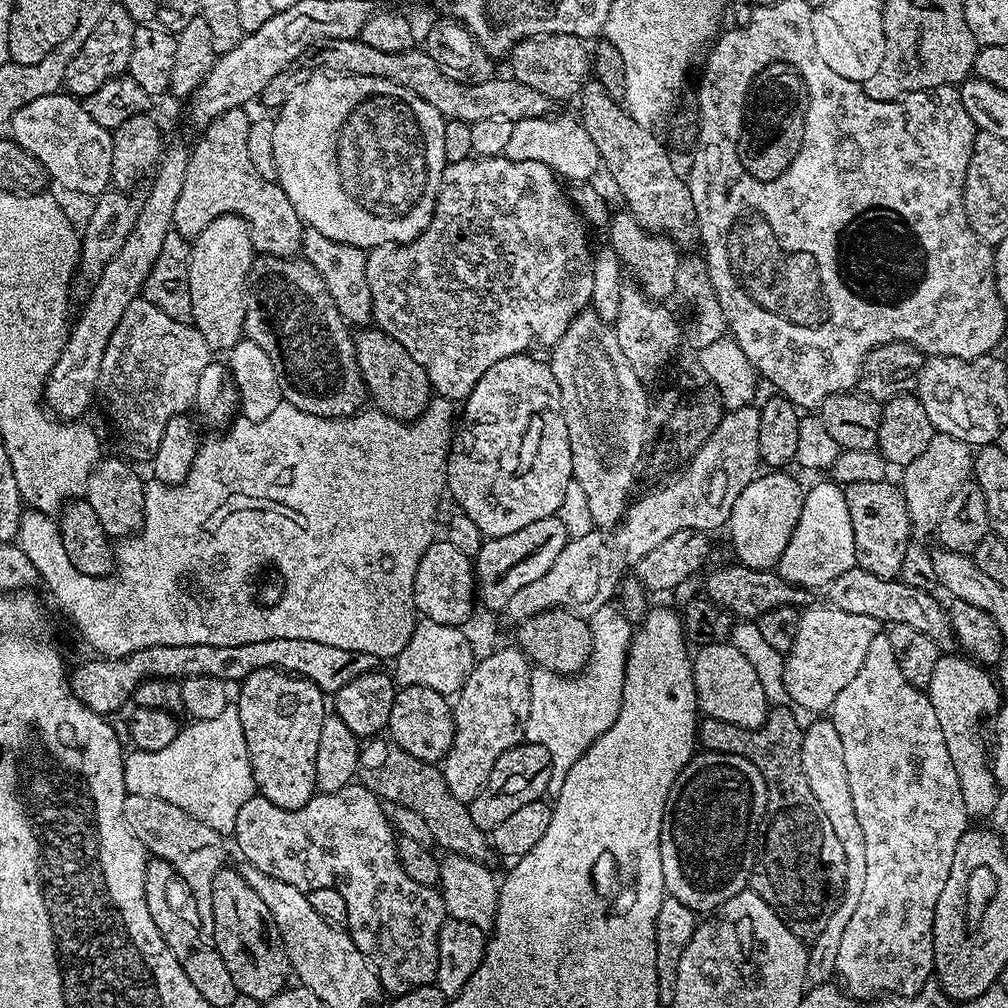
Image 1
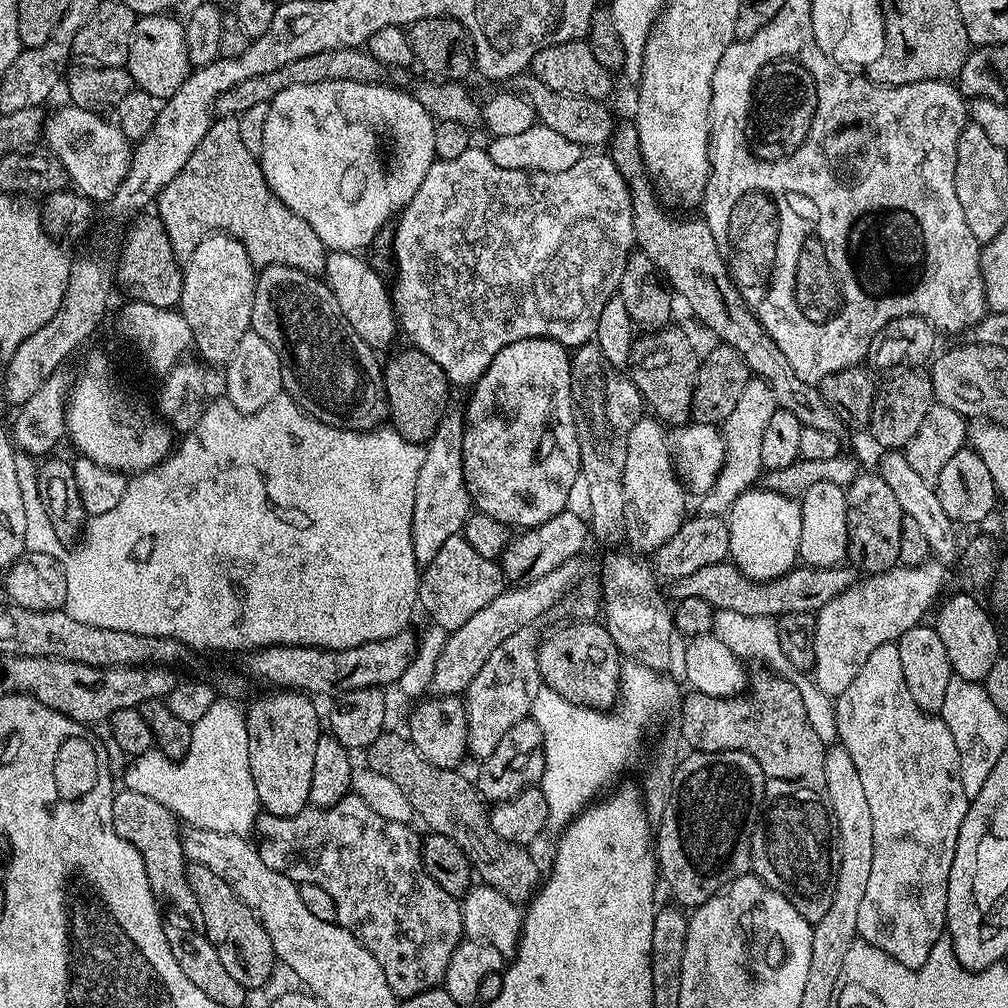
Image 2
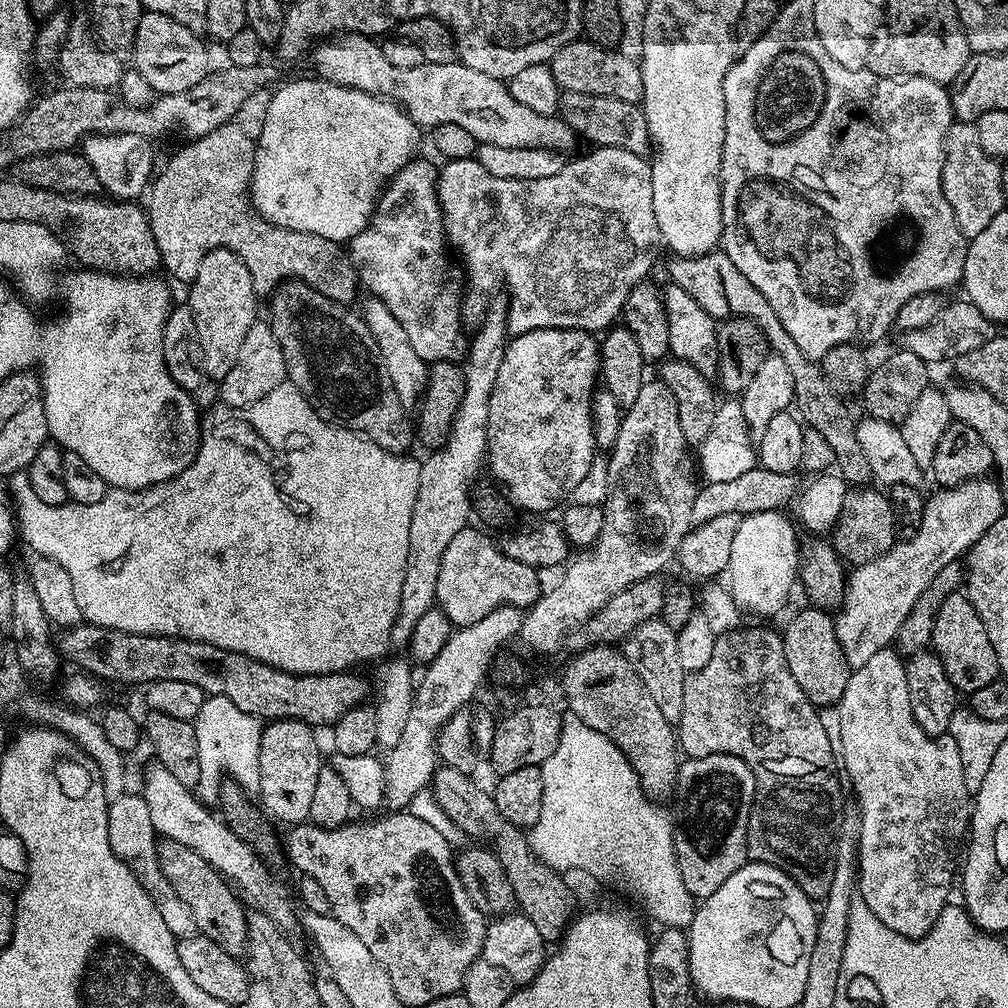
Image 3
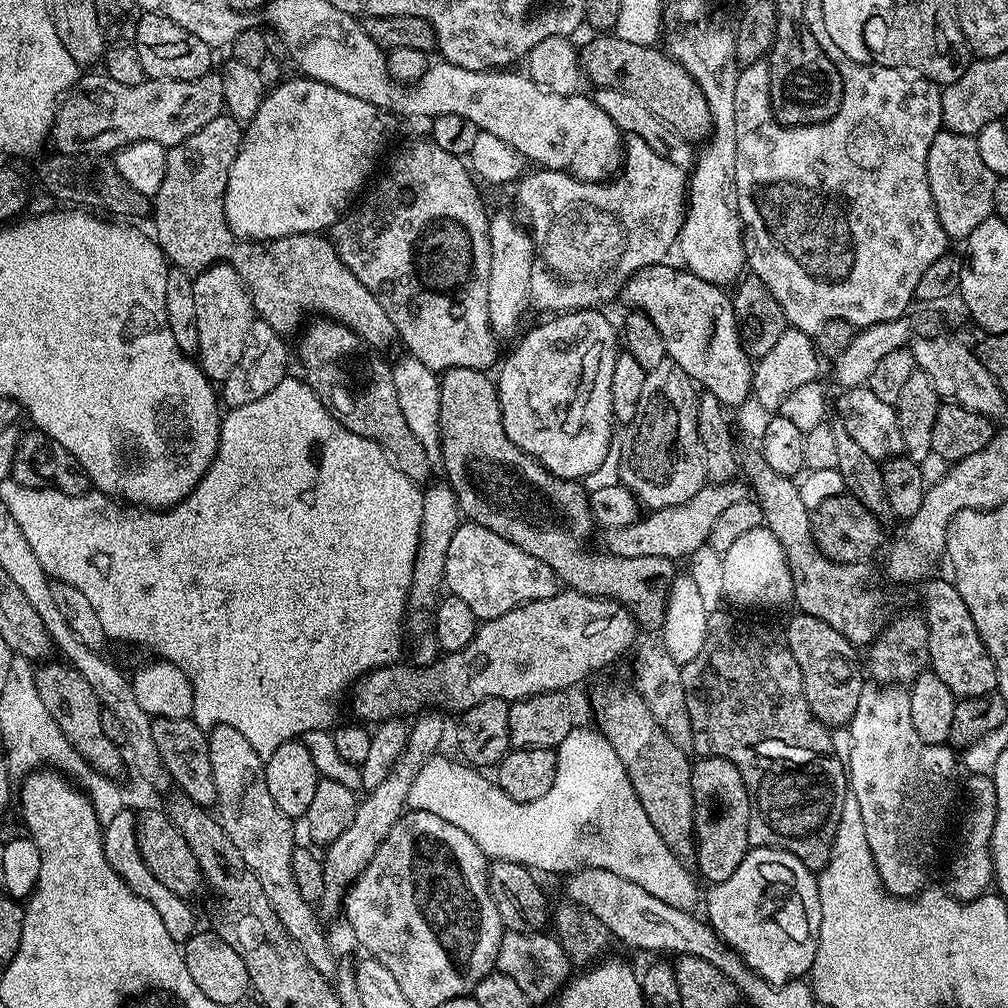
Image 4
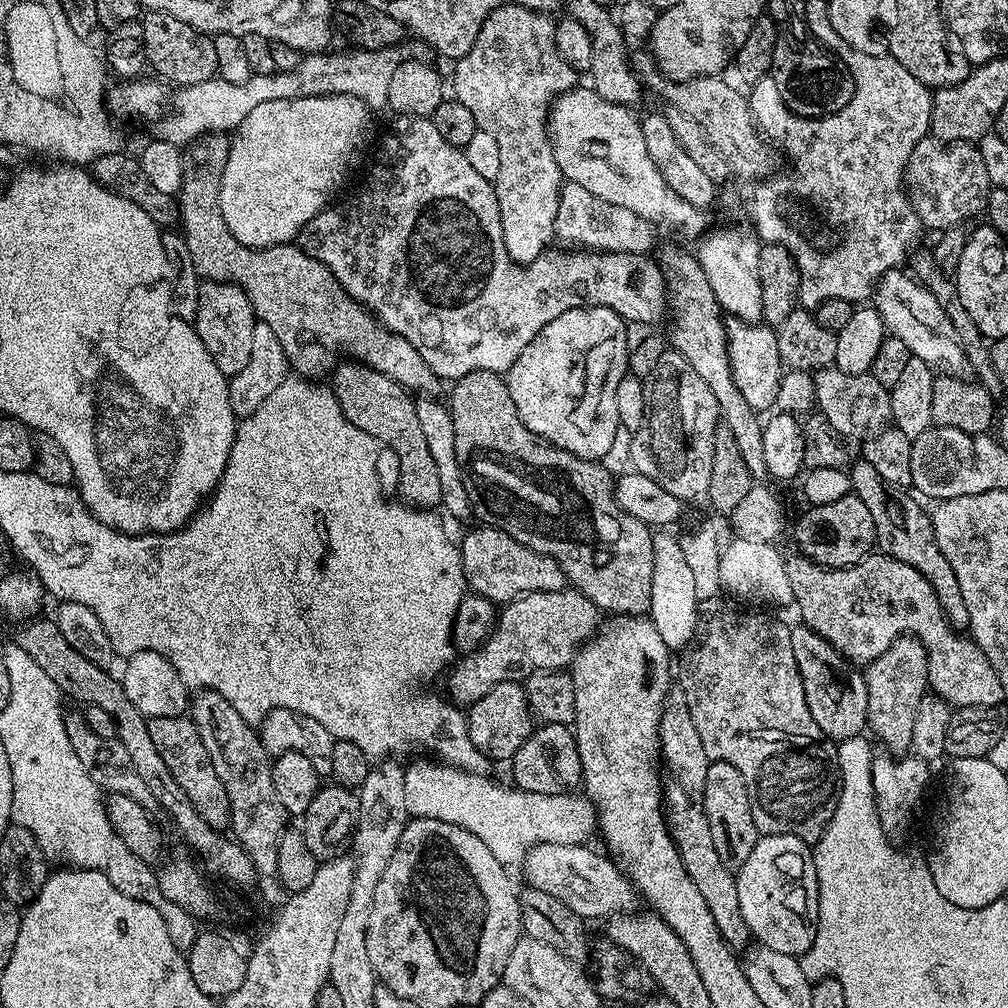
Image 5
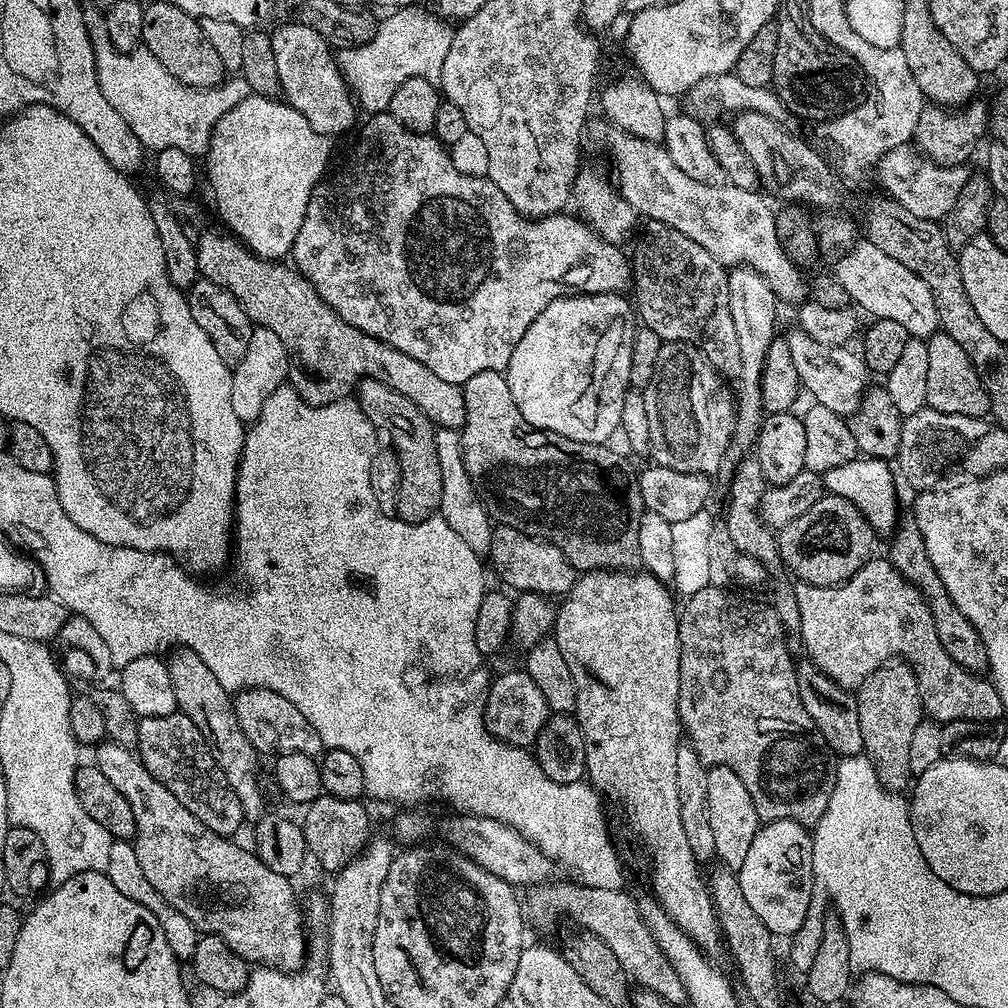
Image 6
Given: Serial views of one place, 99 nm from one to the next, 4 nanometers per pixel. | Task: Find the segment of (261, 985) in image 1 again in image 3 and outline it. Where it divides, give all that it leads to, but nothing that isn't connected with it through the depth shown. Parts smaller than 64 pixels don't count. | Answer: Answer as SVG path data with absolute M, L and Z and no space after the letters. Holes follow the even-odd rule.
M164 838L157 843L156 849L166 882L174 886L174 894L178 894L178 898L190 906L190 914L194 914L197 933L210 938L210 942L218 942L226 954L243 957L248 947L248 912L232 885L202 858L202 854L194 854L194 850L182 846L182 842Z

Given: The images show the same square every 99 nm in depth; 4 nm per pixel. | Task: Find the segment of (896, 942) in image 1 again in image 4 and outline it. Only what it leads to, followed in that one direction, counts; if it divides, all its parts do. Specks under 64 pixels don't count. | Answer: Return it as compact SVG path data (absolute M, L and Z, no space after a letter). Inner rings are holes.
M865 683L862 695L858 698L858 710L854 710L854 718L846 725L848 732L848 756L846 752L846 771L850 785L850 795L858 798L858 810L862 810L862 823L866 826L866 842L870 846L872 863L875 864L880 881L884 883L884 889L893 896L911 898L924 891L929 883L924 868L932 864L936 856L935 844L939 842L940 835L944 832L944 823L948 820L948 811L952 808L952 791L956 788L956 764L958 768L958 756L948 744L927 744L918 738L918 730L914 730L914 722L910 722L910 698L909 689L899 684Z

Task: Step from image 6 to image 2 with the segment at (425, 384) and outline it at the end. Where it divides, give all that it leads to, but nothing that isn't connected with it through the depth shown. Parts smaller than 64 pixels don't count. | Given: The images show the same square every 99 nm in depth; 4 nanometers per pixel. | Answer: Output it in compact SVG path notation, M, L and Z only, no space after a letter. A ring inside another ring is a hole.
M234 116L219 117L208 129L206 138L198 142L198 150L190 154L190 162L178 170L178 174L163 188L154 201L154 211L162 218L162 226L166 226L166 234L170 238L170 246L174 246L177 260L186 262L194 250L198 250L198 242L202 242L213 232L226 232L233 236L246 250L257 269L271 264L290 266L294 270L302 270L306 274L320 278L325 275L324 267L328 261L328 252L324 243L310 230L310 222L298 218L290 206L286 206L270 190L266 178L260 169L259 159L246 150L238 131L238 119Z

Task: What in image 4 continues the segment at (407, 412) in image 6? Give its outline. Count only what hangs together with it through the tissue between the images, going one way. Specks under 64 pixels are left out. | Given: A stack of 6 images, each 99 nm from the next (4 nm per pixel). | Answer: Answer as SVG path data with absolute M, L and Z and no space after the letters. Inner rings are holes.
M316 318L305 323L302 328L304 337L300 340L300 364L304 367L302 379L305 384L309 384L318 394L318 398L327 406L334 419L339 424L347 424L348 429L354 434L358 434L367 440L373 440L383 452L387 452L392 464L406 474L406 478L417 482L424 482L428 475L433 475L433 468L426 458L426 450L422 450L418 438L414 438L414 433L410 431L410 426L406 423L406 417L398 406L398 390L394 390L394 378L392 377L392 364L389 361L379 360L379 355L374 354L373 349L368 347L368 343L354 330L336 323L327 318Z

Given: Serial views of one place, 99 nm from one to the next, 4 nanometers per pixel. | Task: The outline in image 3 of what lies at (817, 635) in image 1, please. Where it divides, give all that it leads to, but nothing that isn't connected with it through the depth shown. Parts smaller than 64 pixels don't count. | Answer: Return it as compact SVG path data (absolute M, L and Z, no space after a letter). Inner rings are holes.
M992 478L967 480L957 488L940 488L932 497L929 495L925 499L922 522L914 538L900 540L886 554L851 569L846 580L844 602L834 616L838 642L842 646L842 654L849 669L866 666L873 654L878 654L878 650L889 647L895 641L902 622L906 622L906 614L910 614L910 609L914 607L914 602L918 602L922 590L926 590L926 586L930 586L930 582L938 578L938 570L957 563L971 550L974 542L978 542L978 538L982 538L982 534L986 534L986 530L990 530L990 526L994 526L994 522L1005 515L1004 500L1006 494Z

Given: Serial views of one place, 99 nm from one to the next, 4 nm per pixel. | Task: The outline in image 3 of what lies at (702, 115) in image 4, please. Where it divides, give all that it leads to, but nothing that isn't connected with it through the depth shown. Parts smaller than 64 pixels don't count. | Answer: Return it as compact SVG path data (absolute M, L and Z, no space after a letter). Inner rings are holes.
M577 38L556 49L550 67L554 82L564 92L590 94L602 98L618 98L622 102L640 104L644 91L640 77L640 65L631 55L613 48L603 48L594 42Z

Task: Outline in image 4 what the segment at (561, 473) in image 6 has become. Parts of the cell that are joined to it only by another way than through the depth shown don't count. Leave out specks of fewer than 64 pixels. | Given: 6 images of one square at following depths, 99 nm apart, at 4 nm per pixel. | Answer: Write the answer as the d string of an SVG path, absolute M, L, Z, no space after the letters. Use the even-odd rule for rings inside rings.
M448 368L440 376L440 437L442 438L442 456L444 458L442 472L443 475L448 475L446 483L456 496L456 501L460 503L461 513L471 523L478 526L486 526L486 530L494 530L494 534L506 538L506 542L514 542L514 546L518 546L518 550L526 550L526 554L534 554L534 558L542 558L542 562L546 562L546 566L550 566L550 570L554 570L557 580L567 585L571 591L581 592L587 596L603 596L605 600L617 600L618 603L624 605L635 616L636 623L641 629L649 628L650 631L659 633L664 627L668 595L678 575L678 569L675 568L677 565L665 557L616 557L607 554L603 550L591 552L588 549L588 539L592 536L592 528L594 529L589 493L586 491L583 483L574 480L563 480L554 473L548 472L534 457L526 454L518 446L514 446L514 442L510 442L510 438L506 438L506 430L502 426L500 399L496 393L493 377L491 375L488 377L488 375L487 371L478 368Z

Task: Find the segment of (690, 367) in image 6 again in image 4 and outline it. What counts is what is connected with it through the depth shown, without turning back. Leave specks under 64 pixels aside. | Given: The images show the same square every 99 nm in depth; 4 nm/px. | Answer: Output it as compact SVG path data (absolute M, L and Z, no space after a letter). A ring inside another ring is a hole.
M667 359L646 374L638 414L623 432L624 445L618 448L620 483L635 494L641 505L653 510L684 503L705 485L708 471L704 443L698 434L698 388L682 366Z

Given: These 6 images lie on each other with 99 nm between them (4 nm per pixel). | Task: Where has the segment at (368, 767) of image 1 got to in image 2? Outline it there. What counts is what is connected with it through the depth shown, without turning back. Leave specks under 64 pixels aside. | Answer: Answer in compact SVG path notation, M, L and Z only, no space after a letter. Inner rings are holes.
M386 730L371 747L366 750L367 767L391 778L402 789L402 794L410 798L410 806L417 817L429 824L431 831L438 836L450 838L466 854L475 875L489 888L498 890L510 902L524 906L536 895L542 883L542 868L536 865L529 849L514 845L500 838L494 832L485 801L477 792L477 785L463 776L463 771L442 768L426 762L412 741L403 733Z

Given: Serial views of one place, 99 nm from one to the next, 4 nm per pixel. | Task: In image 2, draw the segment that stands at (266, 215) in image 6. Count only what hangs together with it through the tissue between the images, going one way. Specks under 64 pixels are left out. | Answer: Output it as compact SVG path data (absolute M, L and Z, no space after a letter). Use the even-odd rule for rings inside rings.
M314 82L314 86L290 86L282 90L267 104L266 130L262 133L262 154L260 155L260 169L270 186L270 190L298 218L310 222L310 230L318 234L318 238L324 243L325 249L334 252L359 253L380 231L388 219L395 217L418 194L418 186L422 186L422 178L426 178L426 170L430 170L433 160L437 159L434 150L434 132L437 121L422 106L422 102L416 100L411 91L399 92L396 88L387 88L387 83L363 84L362 82Z

